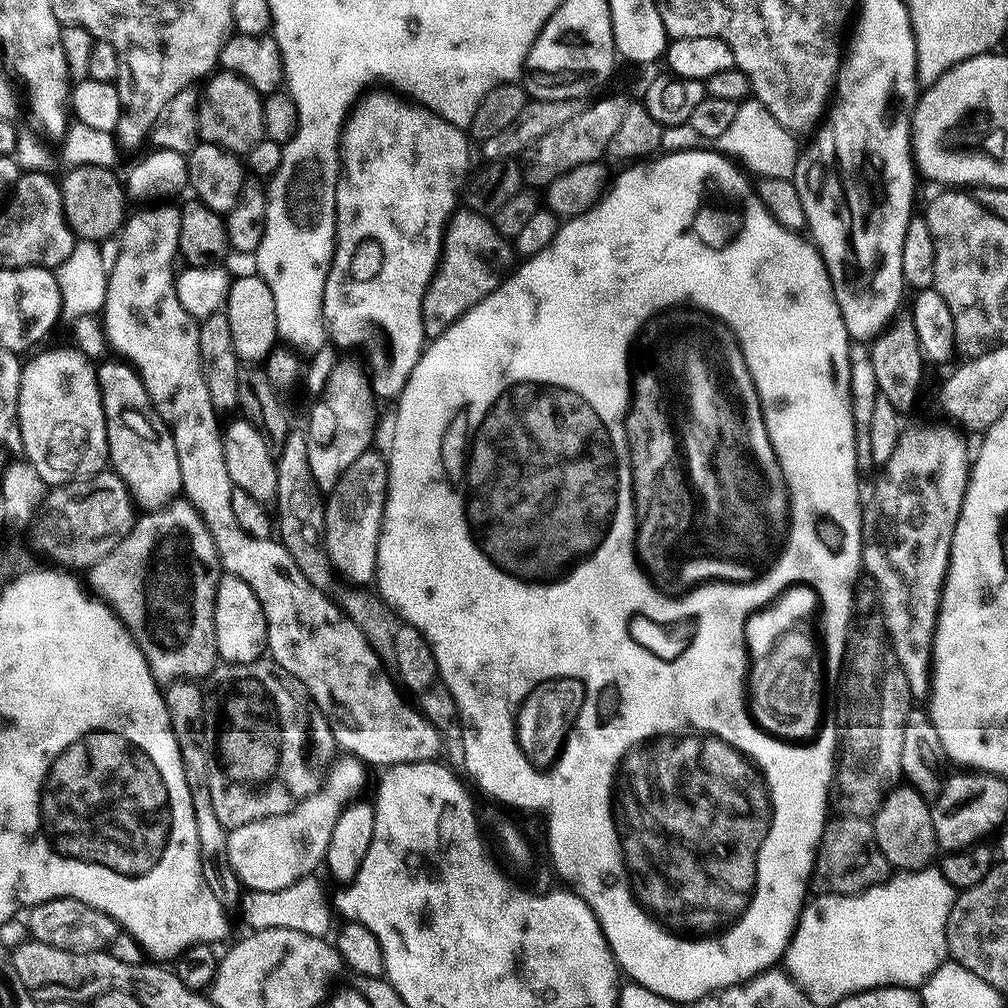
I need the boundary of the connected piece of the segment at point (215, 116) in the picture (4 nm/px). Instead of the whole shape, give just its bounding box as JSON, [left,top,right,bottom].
[198,70,265,154]

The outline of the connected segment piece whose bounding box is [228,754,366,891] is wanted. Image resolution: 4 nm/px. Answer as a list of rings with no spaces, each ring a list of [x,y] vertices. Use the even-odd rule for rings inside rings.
[[[351,754],[341,755],[326,772],[326,786],[304,800],[299,800],[287,810],[277,811],[274,816],[261,816],[258,822],[250,822],[231,829],[228,833],[228,857],[241,885],[251,891],[278,891],[301,877],[313,875],[317,871],[315,868],[321,867],[326,850],[330,846],[334,822],[338,822],[344,809],[359,797],[356,795],[364,788],[364,771],[366,771],[364,761],[357,760]]]

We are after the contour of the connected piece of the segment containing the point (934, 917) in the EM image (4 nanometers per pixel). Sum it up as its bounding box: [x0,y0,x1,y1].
[786,867,958,1006]

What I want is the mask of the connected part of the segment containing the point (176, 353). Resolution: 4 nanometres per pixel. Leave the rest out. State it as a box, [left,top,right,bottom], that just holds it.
[102,202,246,538]

